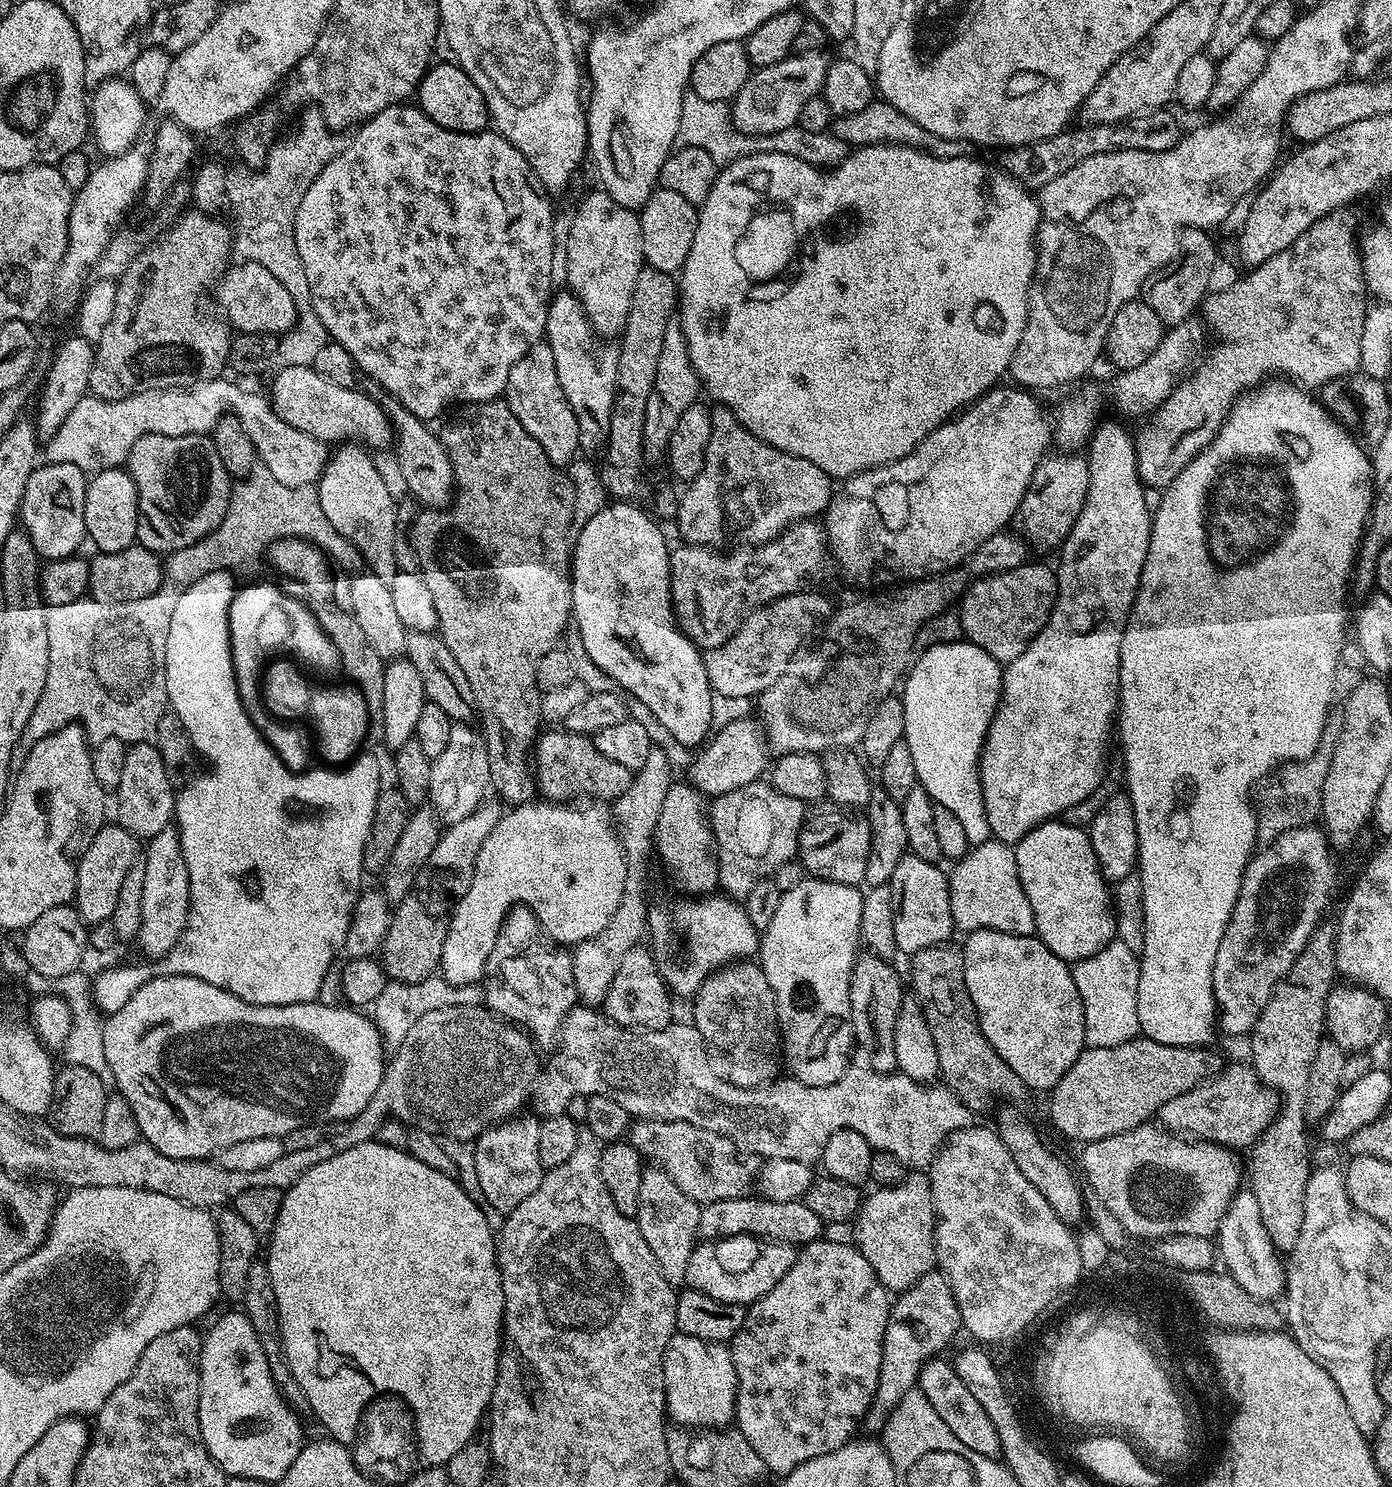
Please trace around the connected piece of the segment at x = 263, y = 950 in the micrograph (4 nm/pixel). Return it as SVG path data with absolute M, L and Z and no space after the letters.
M225 570L222 572L211 572L202 578L198 578L198 582L194 582L188 587L178 598L178 606L174 606L174 618L170 618L170 634L166 634L166 690L168 691L168 702L171 711L178 714L178 718L182 718L182 726L186 726L186 730L190 734L190 738L194 742L197 753L201 757L204 756L212 763L212 773L209 776L203 774L197 775L191 782L183 785L179 789L176 798L176 811L174 813L175 827L180 829L180 841L182 842L182 852L186 858L186 866L190 870L190 906L188 907L188 927L180 936L180 941L170 949L167 956L155 961L155 971L160 974L171 974L174 976L193 976L199 980L210 982L219 988L225 988L228 992L233 992L238 998L242 998L248 1004L311 1004L317 999L316 996L320 992L320 987L324 984L324 979L328 976L328 971L332 968L332 959L344 947L344 939L348 933L348 927L352 921L352 911L356 905L356 900L362 895L362 887L360 888L360 879L366 876L364 870L364 847L366 846L366 838L370 834L370 822L374 822L374 806L376 799L382 787L380 781L380 764L372 756L357 755L347 766L341 767L339 770L329 770L327 767L319 766L313 772L311 770L292 771L280 760L279 755L272 749L271 745L264 739L263 733L252 724L252 716L246 704L240 698L240 692L236 689L235 683L230 682L230 661L232 658L232 642L228 638L228 611L232 605L232 598L237 591L238 584L232 581L233 573Z

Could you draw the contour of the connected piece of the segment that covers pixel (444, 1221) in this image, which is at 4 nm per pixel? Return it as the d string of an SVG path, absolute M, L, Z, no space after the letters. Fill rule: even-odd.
M373 1138L365 1144L350 1146L350 1150L342 1150L342 1154L326 1158L326 1162L318 1162L314 1170L306 1170L306 1174L302 1174L302 1178L298 1178L298 1182L294 1182L294 1186L284 1192L278 1222L267 1241L266 1258L270 1282L273 1283L277 1299L282 1346L285 1347L290 1372L301 1387L310 1412L320 1419L321 1426L328 1431L325 1433L331 1439L345 1446L351 1445L359 1430L364 1409L384 1393L401 1395L408 1397L412 1407L416 1408L415 1443L419 1455L424 1455L429 1465L444 1466L476 1435L492 1403L502 1355L500 1340L502 1344L504 1331L504 1295L500 1267L496 1261L496 1236L494 1228L488 1225L489 1213L467 1196L456 1176L447 1176L426 1166L426 1162L418 1162L418 1158L414 1158L403 1147L391 1148L378 1141Z

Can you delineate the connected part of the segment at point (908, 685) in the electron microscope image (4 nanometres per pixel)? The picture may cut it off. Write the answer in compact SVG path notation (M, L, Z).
M971 642L964 644L936 644L928 648L907 669L902 680L902 699L906 710L904 740L914 758L914 770L919 787L926 790L933 805L946 806L962 822L969 845L975 846L989 839L988 818L984 813L984 794L980 789L980 754L984 751L984 738L1000 704L1000 691L1004 685L1001 661Z

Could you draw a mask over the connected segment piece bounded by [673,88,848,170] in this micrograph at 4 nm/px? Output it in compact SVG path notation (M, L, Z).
M691 88L683 94L681 117L673 142L675 149L685 149L686 146L697 146L698 149L705 150L706 154L714 159L718 168L727 167L734 161L740 160L742 156L780 153L798 158L799 161L806 162L813 168L831 170L840 165L848 155L846 145L833 133L802 130L798 124L770 135L747 135L733 127L731 107L725 101L698 98L698 94L695 94Z

